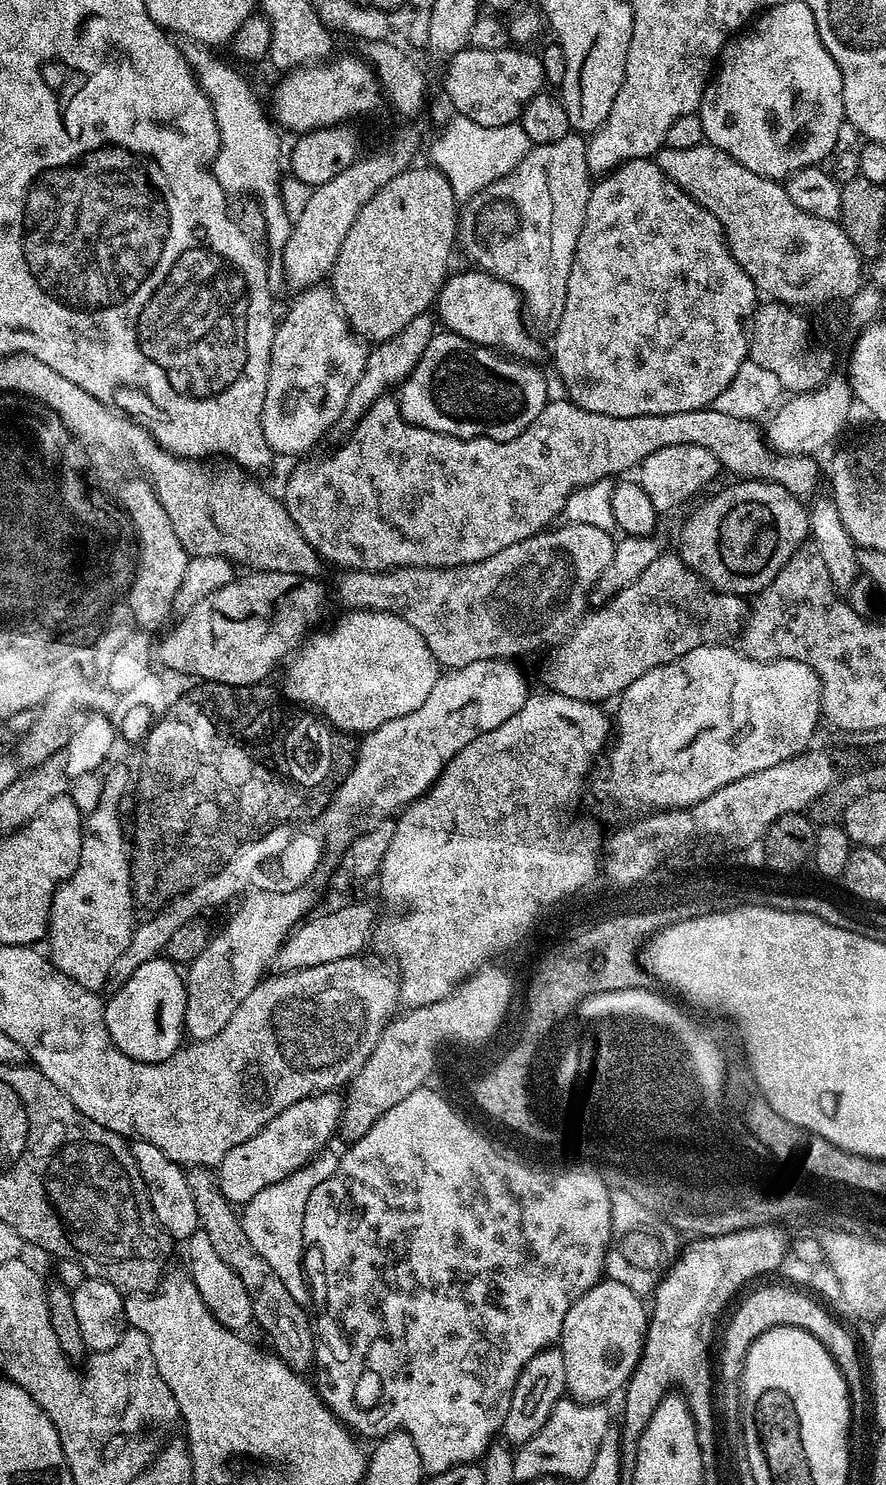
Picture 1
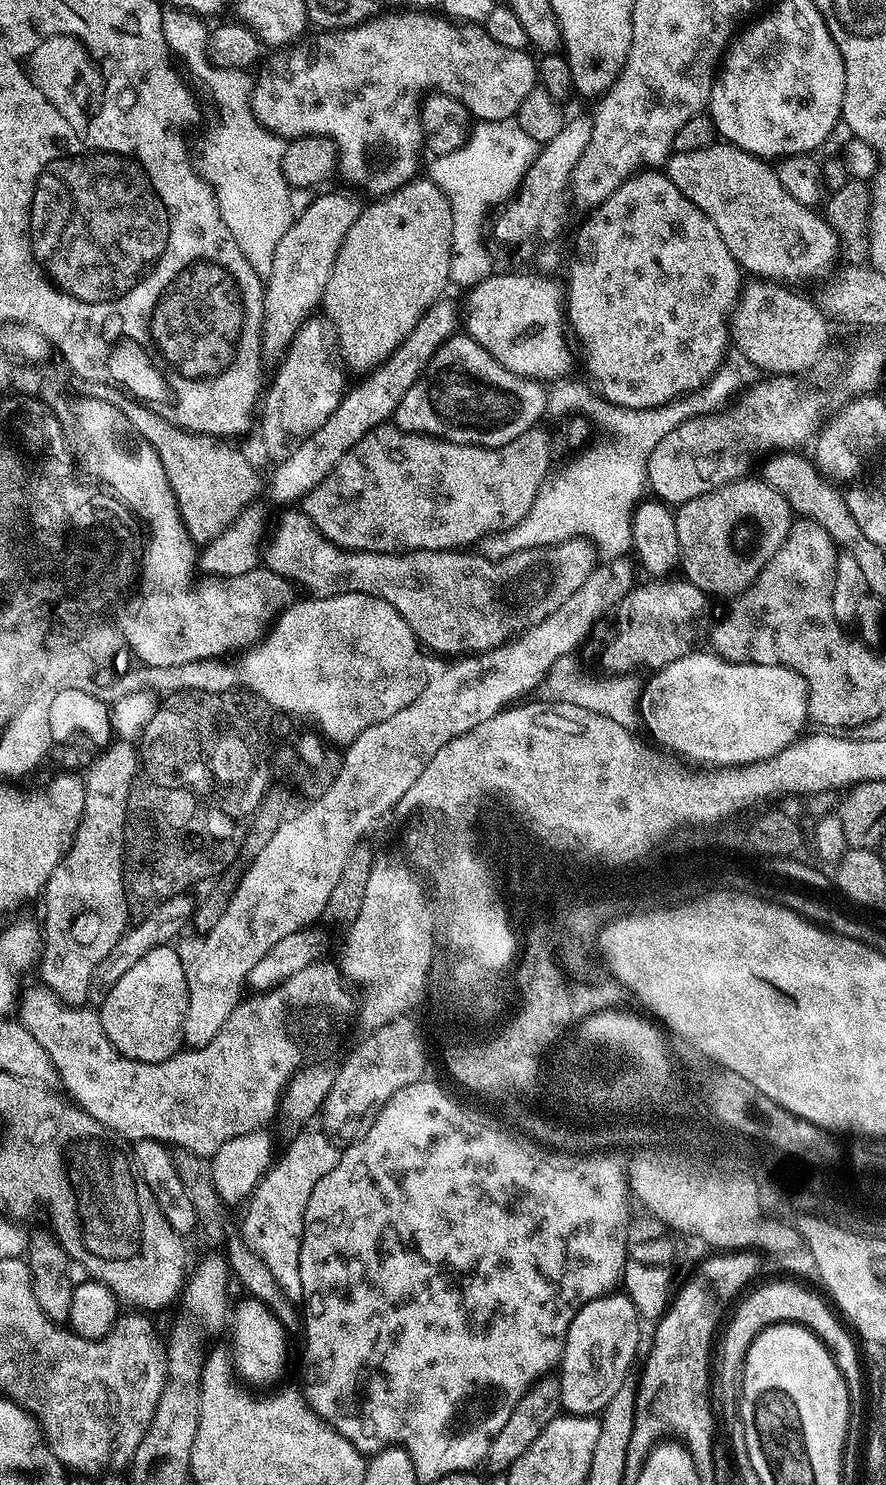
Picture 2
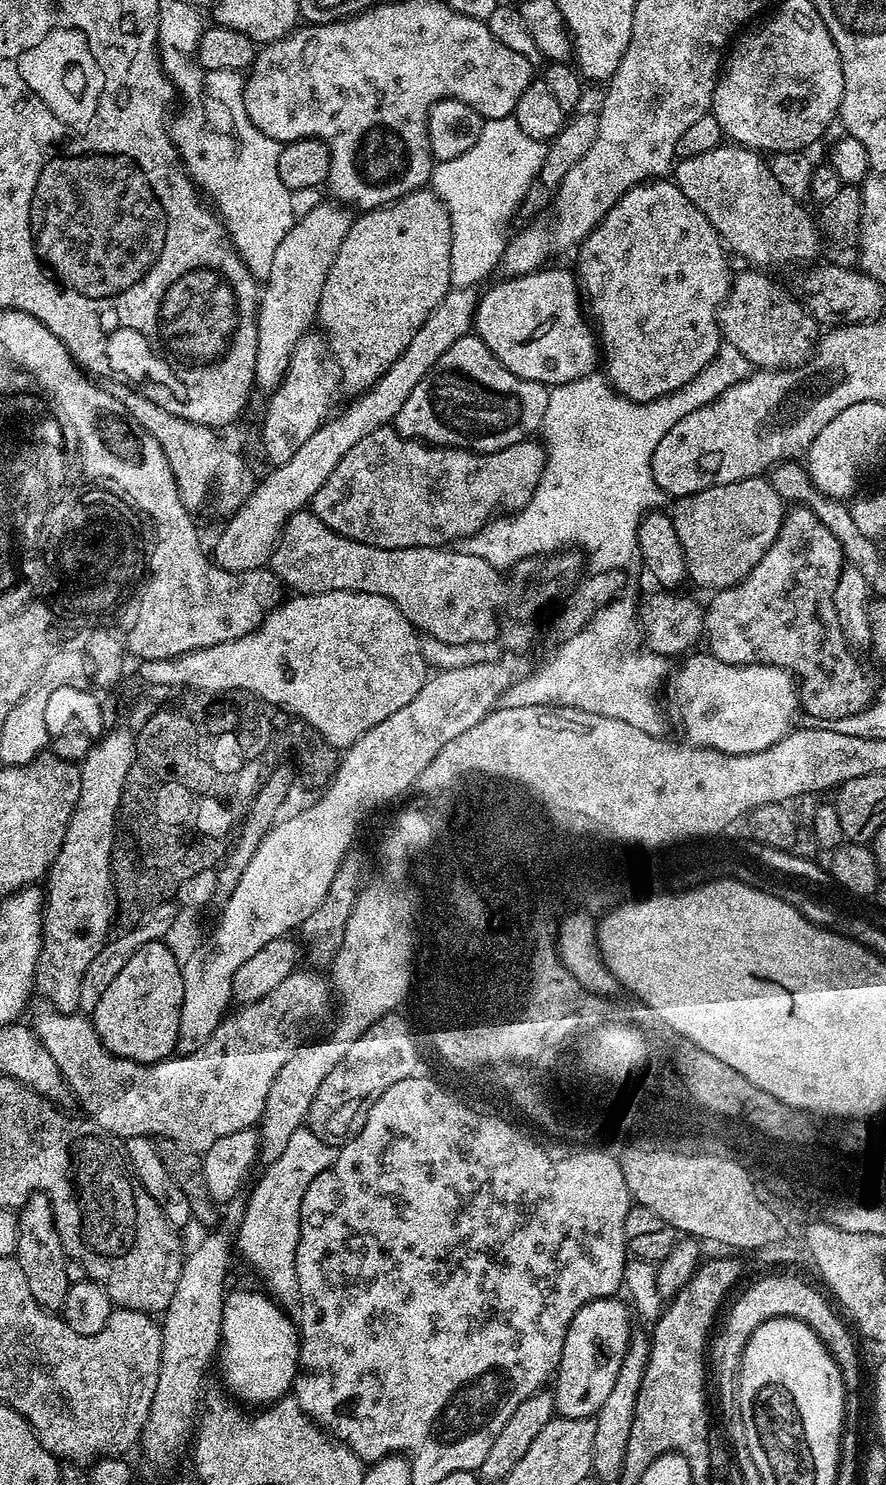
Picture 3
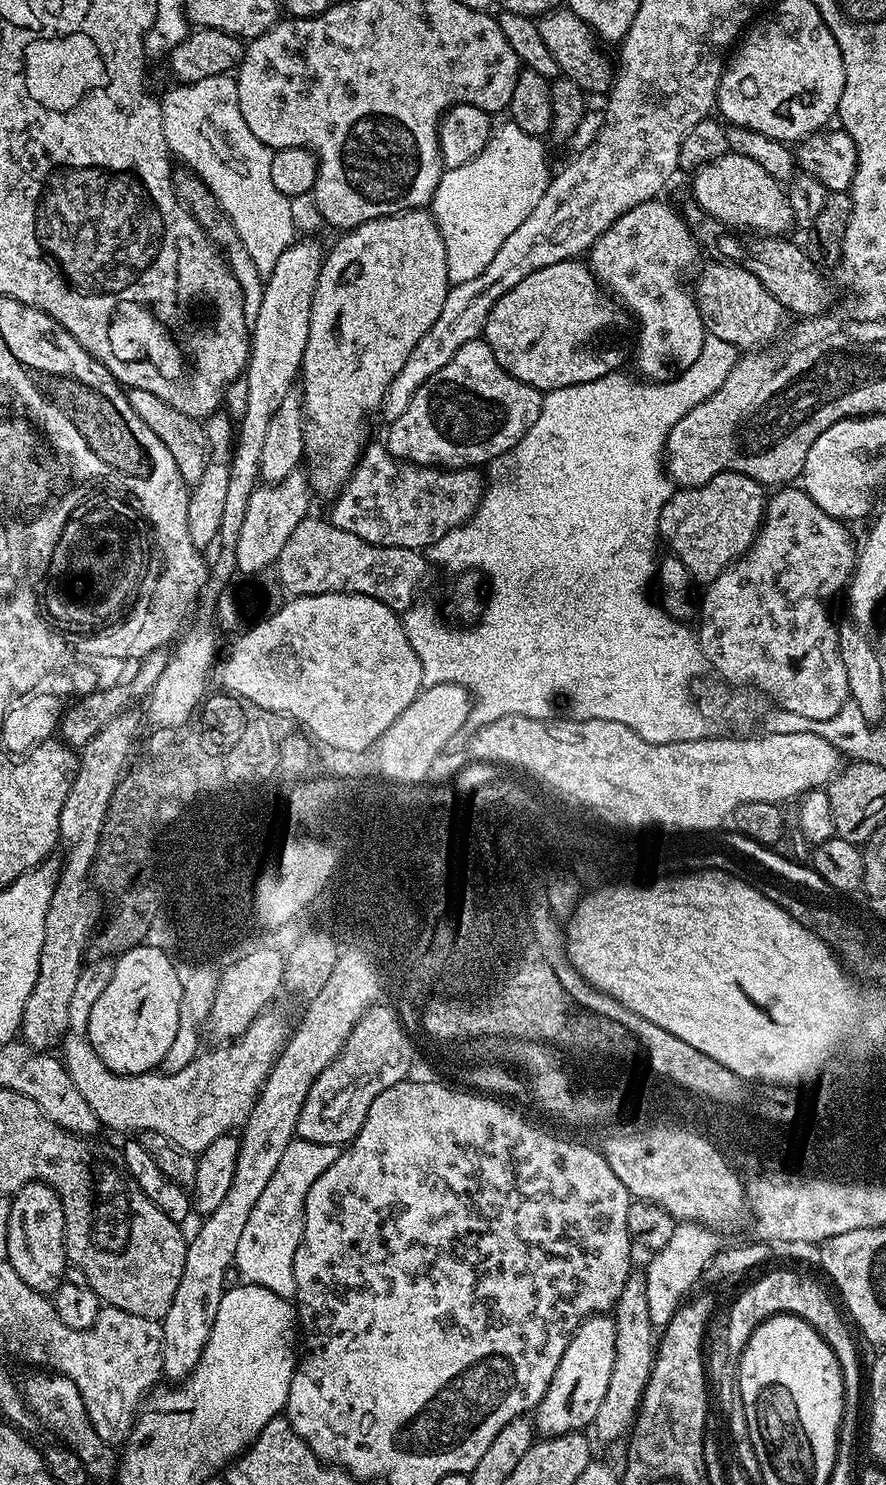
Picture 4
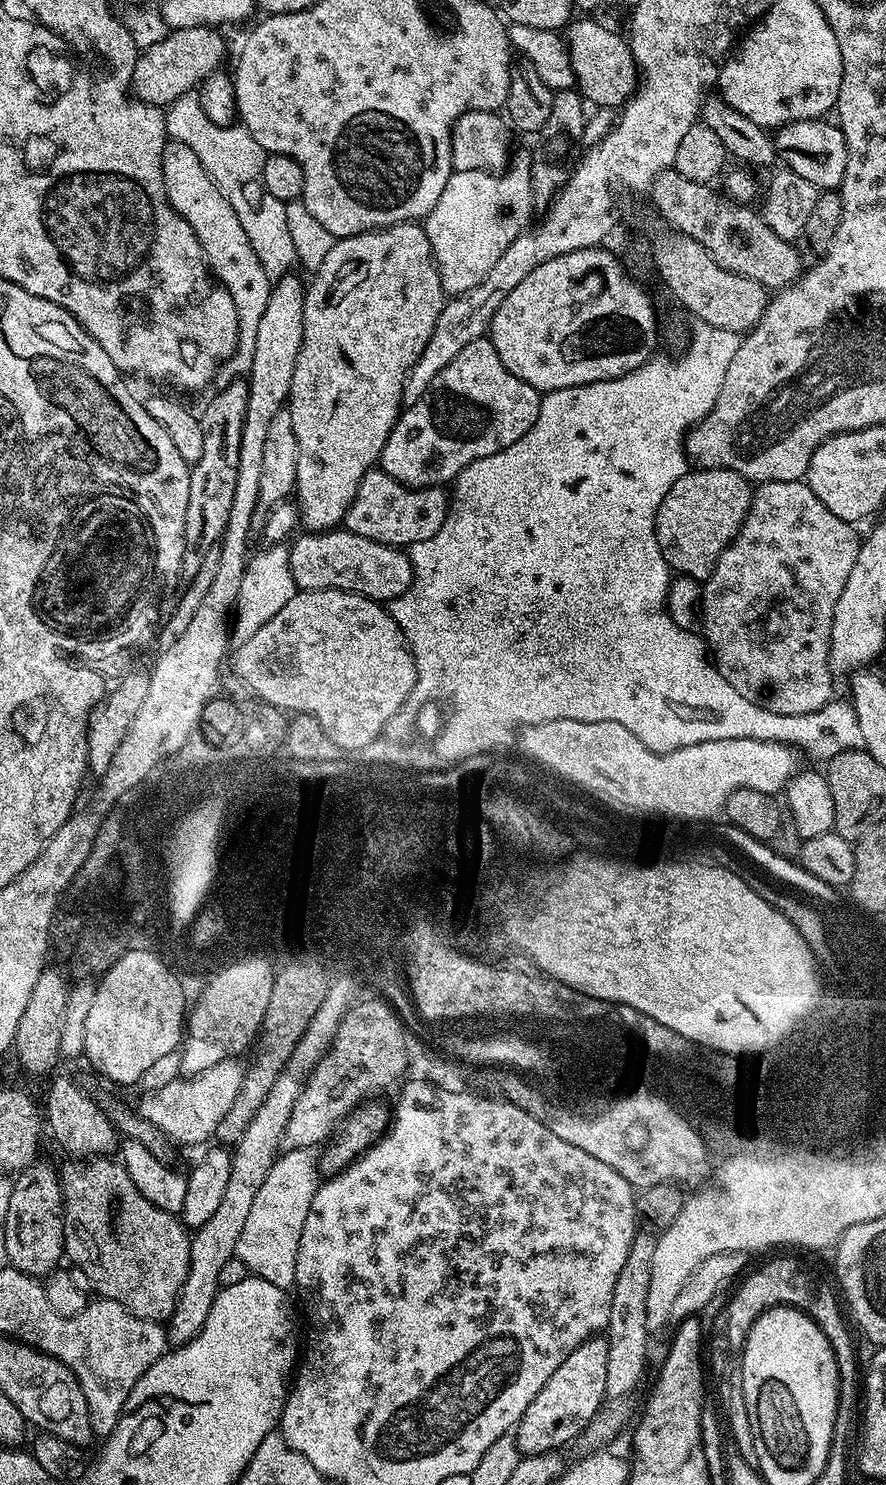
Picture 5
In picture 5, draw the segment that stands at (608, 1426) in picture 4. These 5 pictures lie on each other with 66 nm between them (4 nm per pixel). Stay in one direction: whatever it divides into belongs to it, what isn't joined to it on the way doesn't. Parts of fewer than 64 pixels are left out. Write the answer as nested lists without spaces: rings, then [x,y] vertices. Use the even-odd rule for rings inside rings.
[[[637,1231],[636,1237],[630,1242],[630,1254],[626,1254],[626,1262],[618,1273],[618,1282],[614,1282],[614,1298],[610,1302],[610,1318],[606,1329],[608,1357],[604,1394],[609,1401],[630,1395],[639,1386],[644,1367],[648,1364],[650,1333],[646,1326],[646,1297],[650,1290],[650,1269],[654,1262],[656,1238],[655,1231]]]

